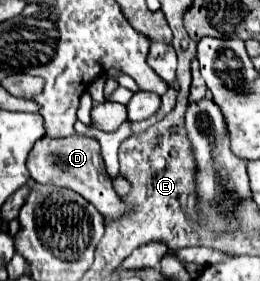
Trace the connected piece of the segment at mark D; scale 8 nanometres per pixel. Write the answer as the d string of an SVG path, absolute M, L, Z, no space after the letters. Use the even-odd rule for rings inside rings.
M68 136L68 138L40 138L34 148L30 150L26 158L26 166L30 176L40 182L40 184L52 184L52 186L62 186L78 192L82 198L86 198L90 204L100 210L104 216L104 222L112 222L116 218L124 218L124 214L130 212L128 204L124 198L120 198L114 188L112 188L112 178L106 170L100 144L88 136Z

